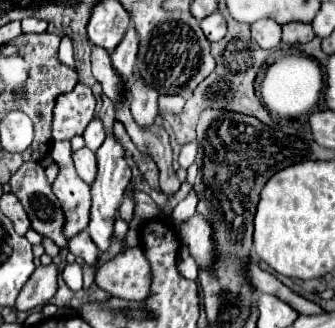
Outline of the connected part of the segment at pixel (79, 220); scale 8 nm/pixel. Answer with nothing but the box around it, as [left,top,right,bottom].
[50,141,90,238]

